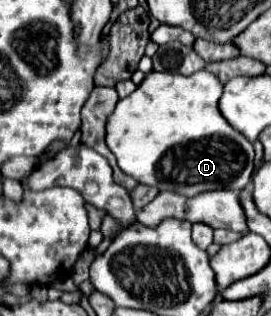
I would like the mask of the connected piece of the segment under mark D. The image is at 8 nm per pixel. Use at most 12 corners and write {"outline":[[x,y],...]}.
{"outline":[[150,72],[106,122],[124,174],[240,192],[254,148],[222,84]]}

